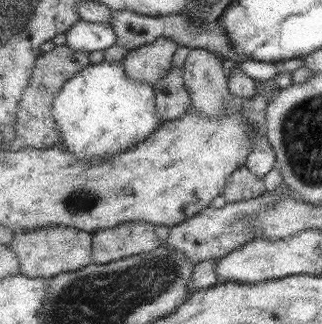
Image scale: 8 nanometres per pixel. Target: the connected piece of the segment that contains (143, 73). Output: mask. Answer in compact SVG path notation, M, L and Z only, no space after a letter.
M161 37L150 44L129 51L123 62L129 77L154 85L173 67L172 60L179 46L176 41Z

